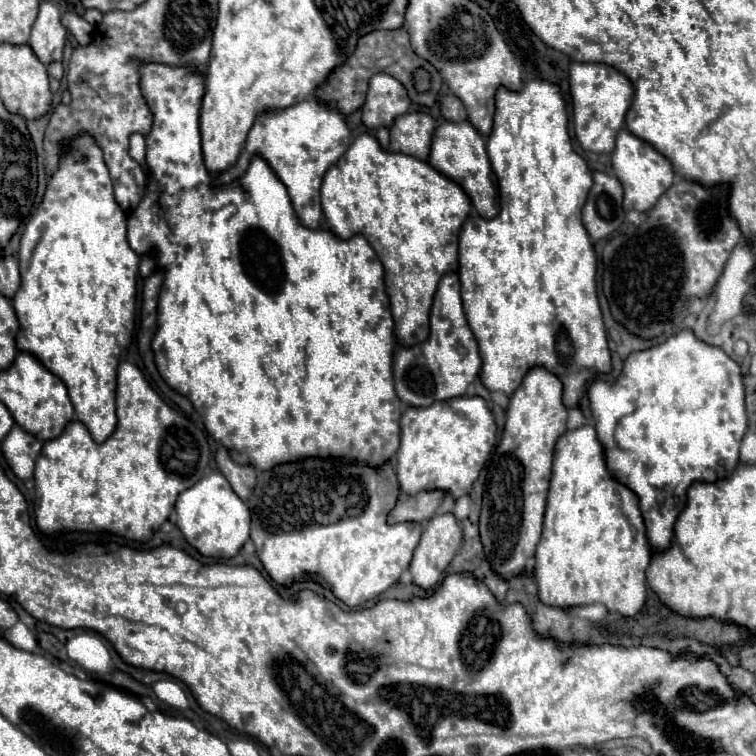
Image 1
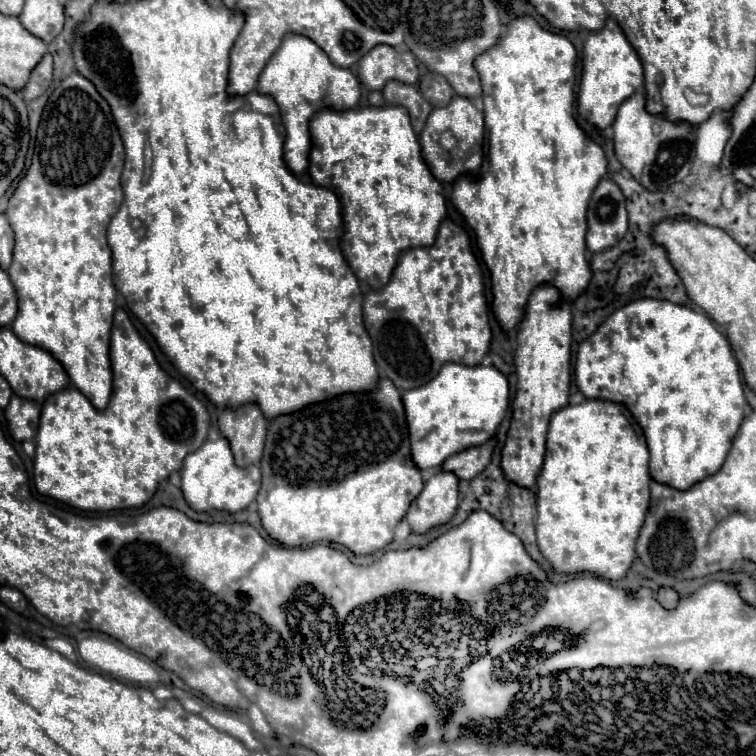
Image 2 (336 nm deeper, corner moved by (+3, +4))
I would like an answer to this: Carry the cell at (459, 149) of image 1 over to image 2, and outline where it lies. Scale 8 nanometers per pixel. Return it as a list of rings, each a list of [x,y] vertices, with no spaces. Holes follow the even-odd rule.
[[[454,96],[448,106],[444,108],[434,108],[426,120],[424,130],[420,132],[420,146],[422,146],[422,156],[426,164],[432,168],[432,174],[440,182],[452,184],[462,172],[476,174],[482,166],[482,140],[484,140],[484,120],[482,112],[472,104],[472,100],[464,96]],[[450,130],[456,138],[456,146],[448,152],[440,146],[440,134]]]

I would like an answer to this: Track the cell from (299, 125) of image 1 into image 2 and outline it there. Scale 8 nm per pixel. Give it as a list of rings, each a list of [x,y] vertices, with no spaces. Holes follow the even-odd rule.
[[[300,34],[284,36],[280,48],[268,60],[266,68],[260,74],[258,88],[262,94],[274,96],[282,122],[286,126],[286,144],[284,160],[294,174],[304,174],[308,170],[308,152],[310,152],[310,132],[308,120],[320,108],[350,110],[360,100],[360,82],[358,78],[340,66],[334,66],[326,52],[314,44],[310,38]]]

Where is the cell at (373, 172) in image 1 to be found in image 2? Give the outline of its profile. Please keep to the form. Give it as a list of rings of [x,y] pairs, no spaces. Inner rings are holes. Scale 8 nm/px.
[[[366,106],[352,110],[322,108],[310,118],[310,138],[312,148],[308,156],[308,174],[314,184],[336,192],[342,206],[342,254],[364,286],[382,288],[388,284],[400,252],[414,246],[432,246],[438,226],[446,216],[442,186],[432,176],[420,154],[420,144],[412,130],[408,110],[404,106]]]

